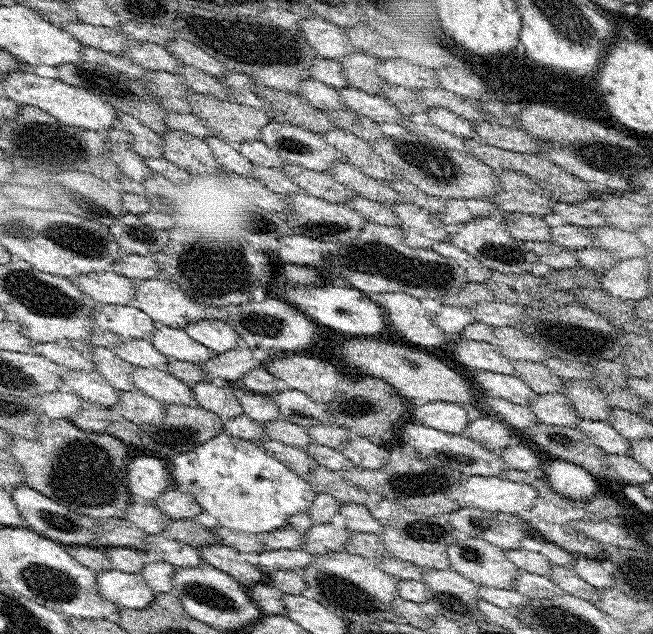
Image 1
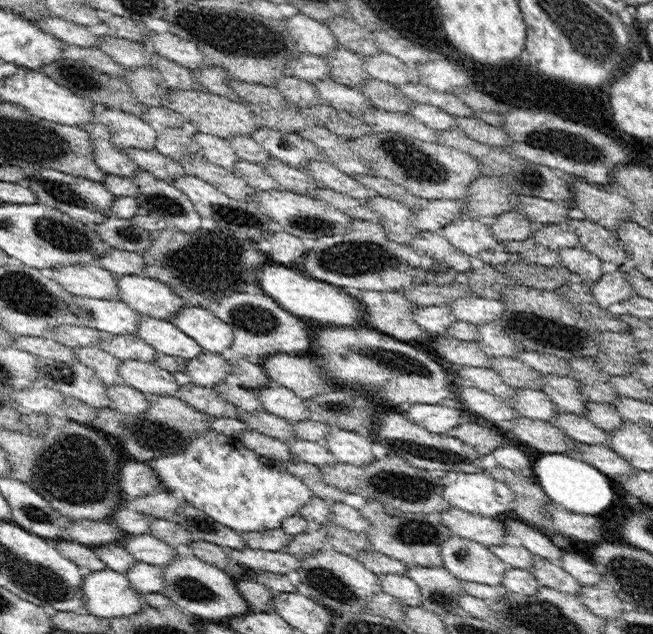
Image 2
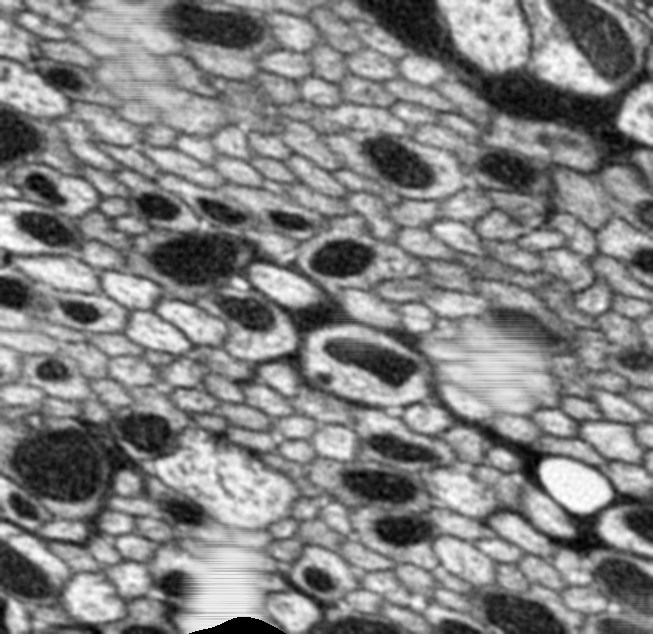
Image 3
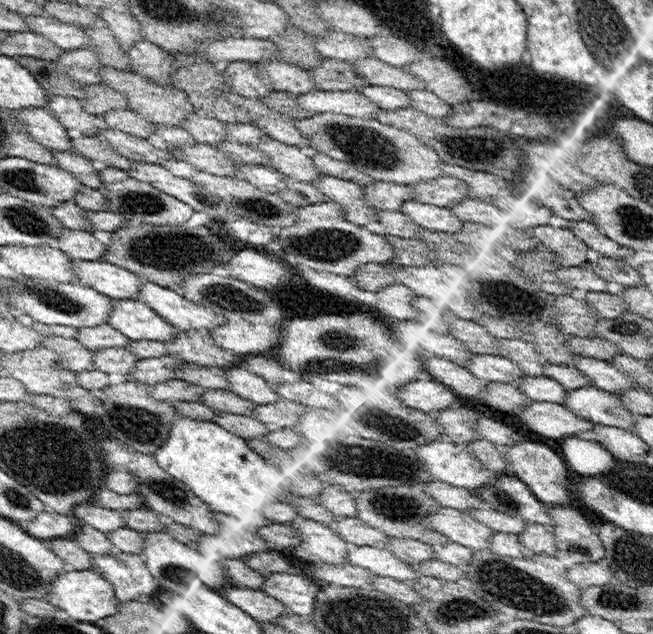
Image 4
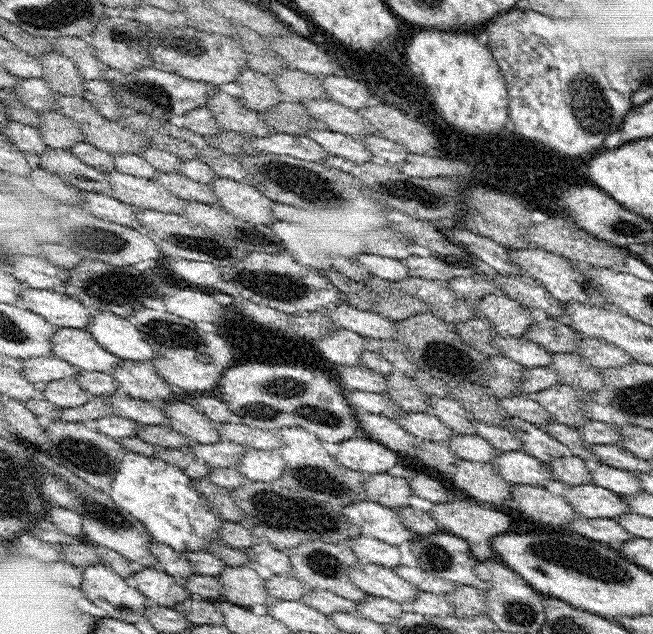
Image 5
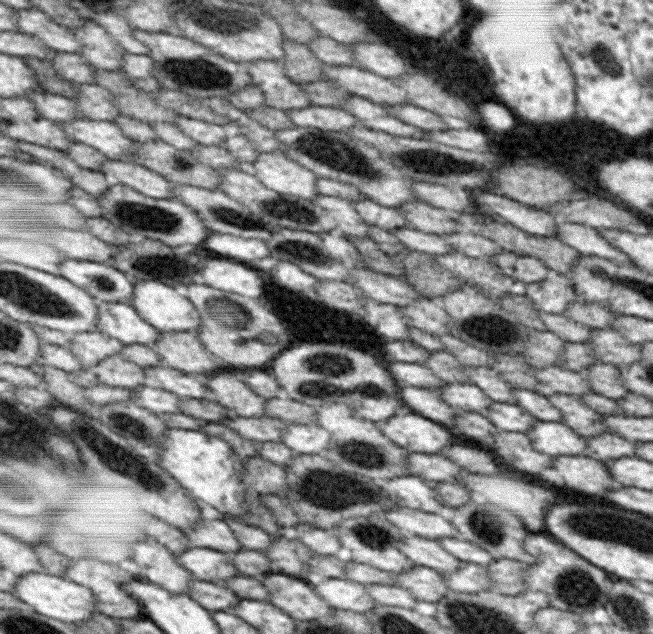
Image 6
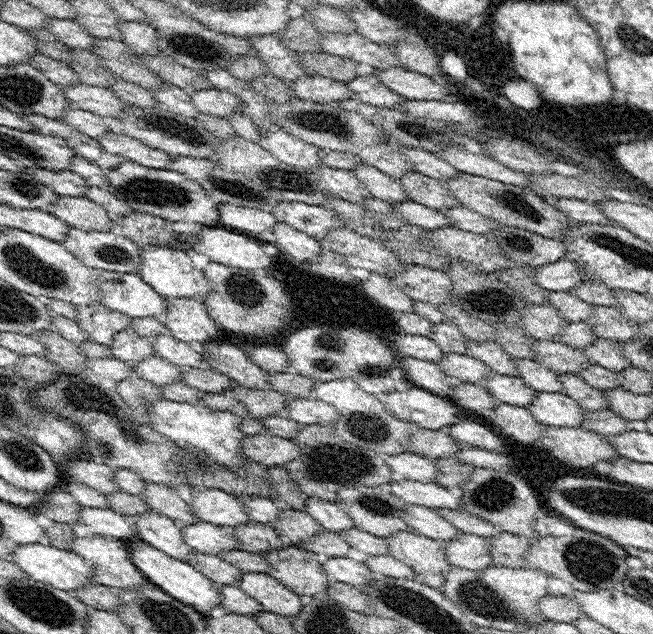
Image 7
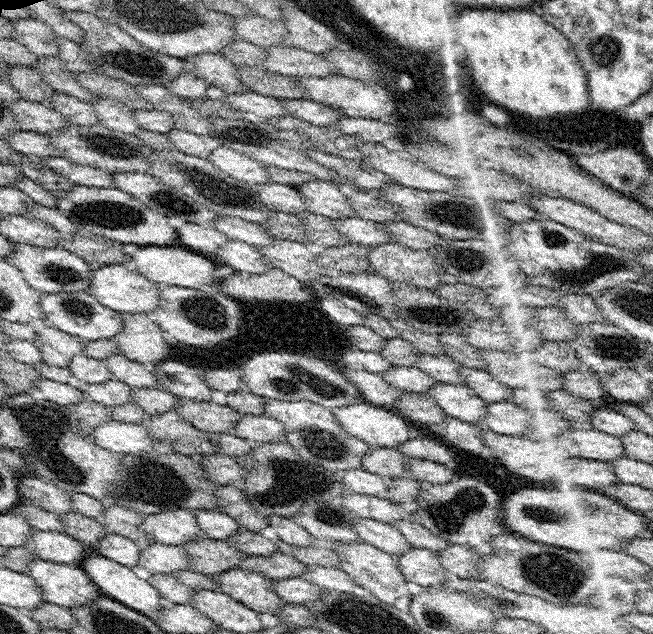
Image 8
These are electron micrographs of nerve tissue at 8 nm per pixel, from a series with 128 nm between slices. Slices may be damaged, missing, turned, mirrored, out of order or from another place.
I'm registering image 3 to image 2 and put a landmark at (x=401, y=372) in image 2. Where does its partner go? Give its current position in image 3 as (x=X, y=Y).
(x=401, y=372)

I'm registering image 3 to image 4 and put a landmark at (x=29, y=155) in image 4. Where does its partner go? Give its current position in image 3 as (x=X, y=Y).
(x=37, y=157)

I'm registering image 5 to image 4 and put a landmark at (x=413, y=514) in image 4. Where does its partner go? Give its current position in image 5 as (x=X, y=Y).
(x=357, y=572)

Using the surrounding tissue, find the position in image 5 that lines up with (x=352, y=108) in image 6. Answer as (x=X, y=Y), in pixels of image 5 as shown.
(x=294, y=131)

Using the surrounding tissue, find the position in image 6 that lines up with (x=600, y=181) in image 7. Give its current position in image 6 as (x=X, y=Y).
(x=580, y=204)

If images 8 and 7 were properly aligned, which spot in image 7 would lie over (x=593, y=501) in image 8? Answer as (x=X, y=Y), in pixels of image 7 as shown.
(x=628, y=499)

